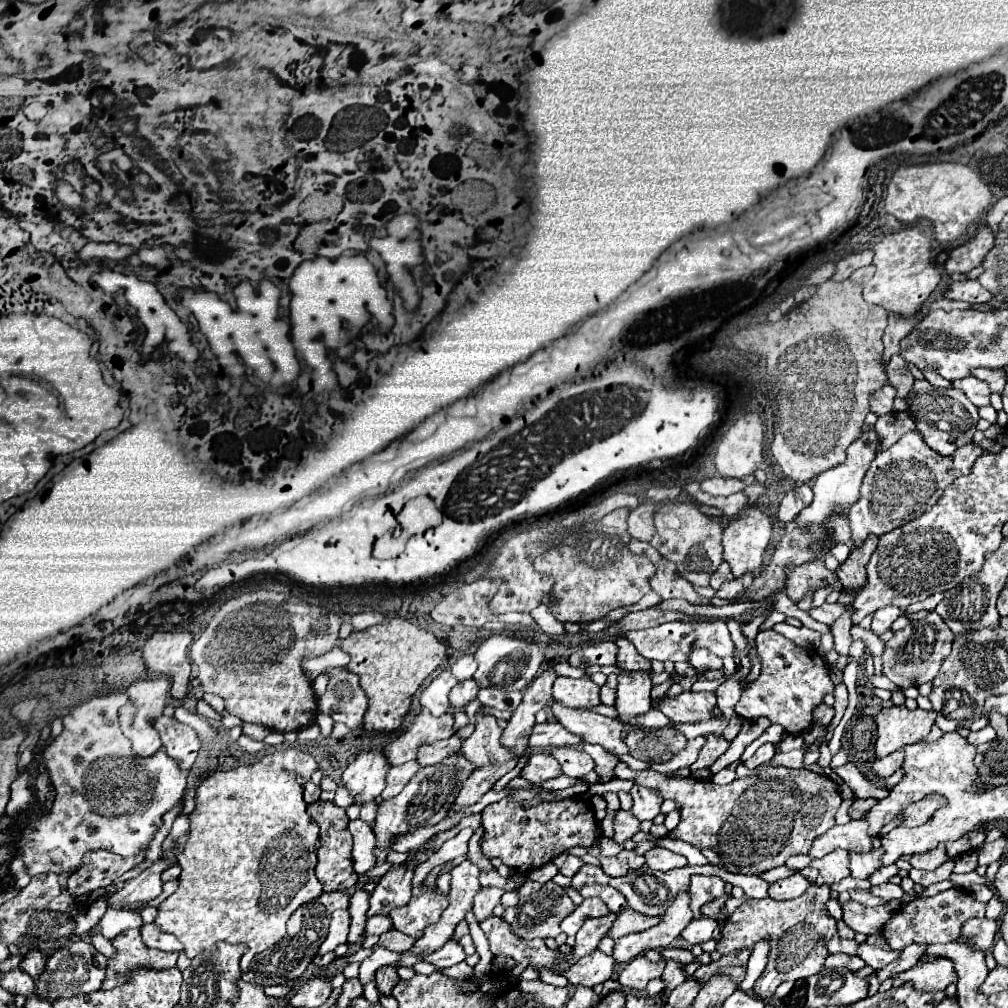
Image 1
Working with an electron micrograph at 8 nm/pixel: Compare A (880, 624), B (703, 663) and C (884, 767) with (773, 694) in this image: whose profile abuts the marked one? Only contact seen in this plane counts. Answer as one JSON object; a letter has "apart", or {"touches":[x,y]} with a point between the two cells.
{"A":"apart","B":"apart","C":"apart"}

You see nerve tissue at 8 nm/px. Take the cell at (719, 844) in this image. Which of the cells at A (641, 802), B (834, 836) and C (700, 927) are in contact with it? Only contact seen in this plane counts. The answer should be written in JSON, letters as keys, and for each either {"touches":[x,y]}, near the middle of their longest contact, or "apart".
{"A":{"touches":[650,789]},"B":{"touches":[820,835]},"C":"apart"}

